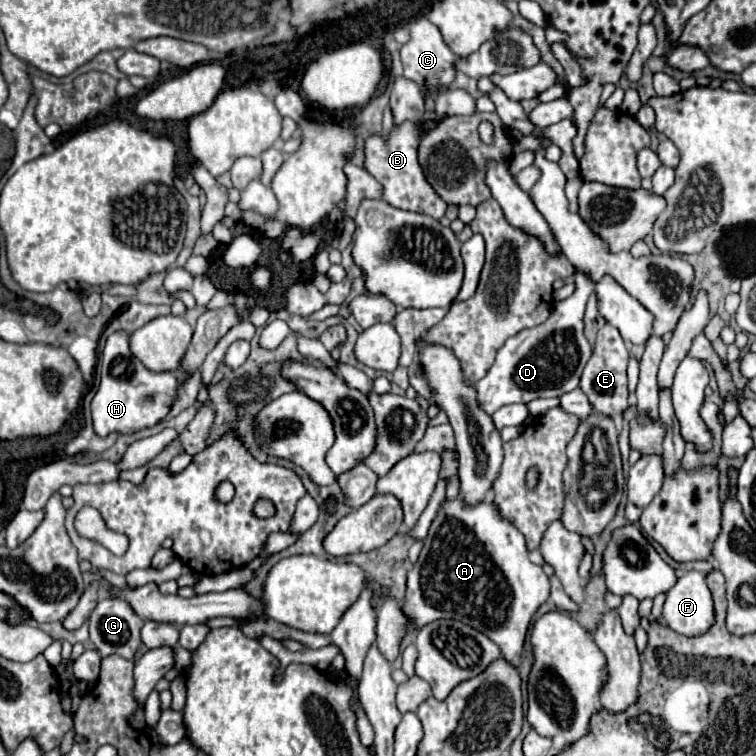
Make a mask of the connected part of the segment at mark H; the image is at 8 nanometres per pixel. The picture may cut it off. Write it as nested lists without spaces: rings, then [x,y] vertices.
[[[124,330],[108,336],[102,350],[102,374],[98,392],[92,398],[92,422],[98,436],[118,434],[136,434],[144,428],[156,426],[162,418],[168,416],[172,404],[178,396],[178,380],[172,372],[148,372],[144,364],[130,352],[130,334]]]

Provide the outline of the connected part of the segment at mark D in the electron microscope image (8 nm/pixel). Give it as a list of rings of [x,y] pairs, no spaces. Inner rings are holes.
[[[580,272],[574,274],[576,292],[560,302],[554,302],[550,318],[536,326],[518,332],[498,350],[496,360],[488,374],[476,382],[478,404],[486,414],[514,402],[530,402],[534,398],[562,396],[578,388],[584,366],[592,356],[592,348],[584,336],[584,308],[588,296],[594,292],[594,284]]]

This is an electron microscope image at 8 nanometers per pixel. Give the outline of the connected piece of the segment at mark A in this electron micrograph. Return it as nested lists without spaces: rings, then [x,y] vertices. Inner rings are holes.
[[[456,498],[452,502],[446,500],[436,514],[436,520],[432,522],[420,558],[408,572],[408,590],[402,608],[416,628],[422,628],[424,624],[440,618],[464,622],[496,642],[502,650],[502,658],[514,664],[516,658],[524,656],[524,640],[530,620],[536,610],[548,600],[548,596],[550,580],[540,566],[530,562],[524,536],[520,536],[520,532],[512,524],[500,518],[492,502],[466,506],[460,498]]]

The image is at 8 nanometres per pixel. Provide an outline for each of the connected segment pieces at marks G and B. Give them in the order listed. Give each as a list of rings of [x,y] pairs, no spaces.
[[[100,600],[98,606],[94,608],[92,616],[90,616],[90,640],[94,642],[96,650],[102,656],[110,656],[110,654],[118,654],[124,656],[128,660],[134,658],[138,646],[140,646],[140,630],[144,626],[144,620],[140,620],[132,608],[128,608],[128,604],[124,604],[124,600]]]
[[[404,122],[400,126],[394,126],[390,140],[384,140],[382,136],[370,136],[366,140],[364,168],[382,184],[384,202],[388,202],[390,206],[400,208],[400,210],[420,212],[420,214],[428,214],[428,216],[440,220],[444,216],[448,204],[436,194],[436,190],[426,180],[422,166],[418,162],[418,144],[420,144],[420,136],[418,136],[414,122]]]

